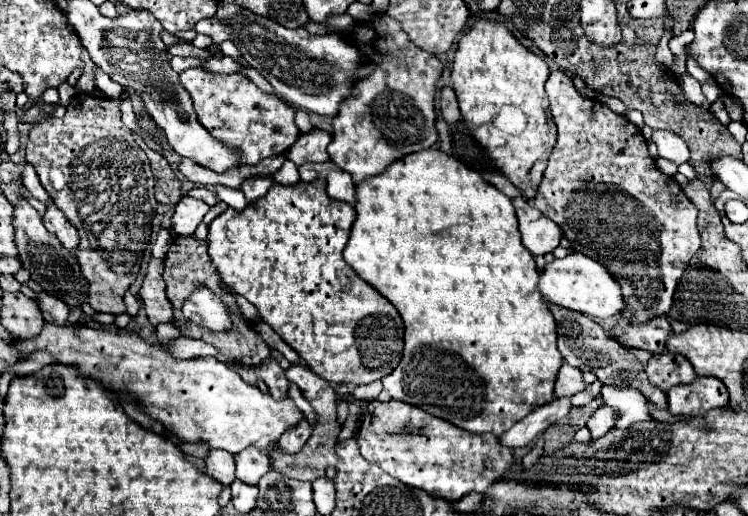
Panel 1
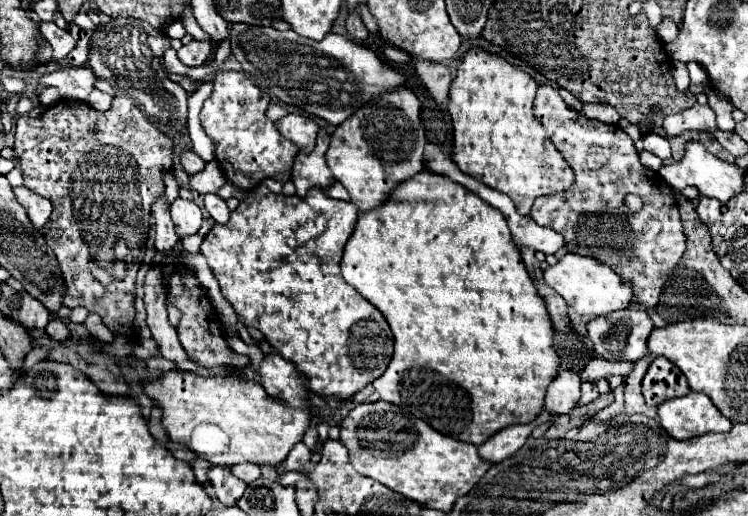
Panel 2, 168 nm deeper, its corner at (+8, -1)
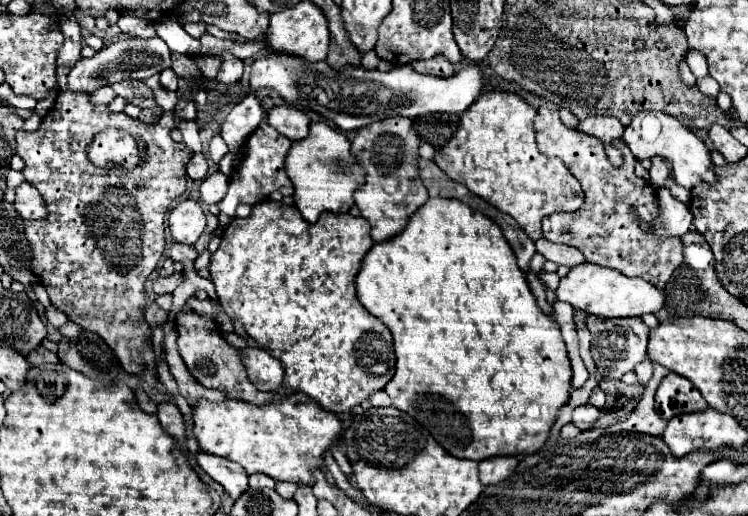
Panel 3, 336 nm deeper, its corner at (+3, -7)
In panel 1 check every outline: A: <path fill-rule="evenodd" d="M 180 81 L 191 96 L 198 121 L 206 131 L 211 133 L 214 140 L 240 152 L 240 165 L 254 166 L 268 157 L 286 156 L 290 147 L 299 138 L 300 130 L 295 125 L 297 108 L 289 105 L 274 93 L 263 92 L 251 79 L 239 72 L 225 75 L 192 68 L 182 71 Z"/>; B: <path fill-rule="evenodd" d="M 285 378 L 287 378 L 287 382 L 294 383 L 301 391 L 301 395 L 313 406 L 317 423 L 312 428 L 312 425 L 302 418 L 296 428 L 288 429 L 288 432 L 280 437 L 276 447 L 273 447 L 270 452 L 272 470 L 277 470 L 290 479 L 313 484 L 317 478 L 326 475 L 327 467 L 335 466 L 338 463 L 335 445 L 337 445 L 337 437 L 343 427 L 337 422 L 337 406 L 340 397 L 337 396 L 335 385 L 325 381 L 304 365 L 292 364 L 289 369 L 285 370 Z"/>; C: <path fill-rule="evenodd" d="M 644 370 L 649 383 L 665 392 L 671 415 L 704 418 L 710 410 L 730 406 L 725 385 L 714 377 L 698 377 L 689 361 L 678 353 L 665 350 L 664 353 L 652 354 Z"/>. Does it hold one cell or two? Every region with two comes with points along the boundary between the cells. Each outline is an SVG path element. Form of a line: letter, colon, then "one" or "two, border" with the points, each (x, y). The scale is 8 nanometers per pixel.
A: one
B: two, border (312, 428), (309, 437), (296, 453), (288, 454), (276, 447)
C: two, border (697, 375), (691, 383), (677, 384), (665, 393)

